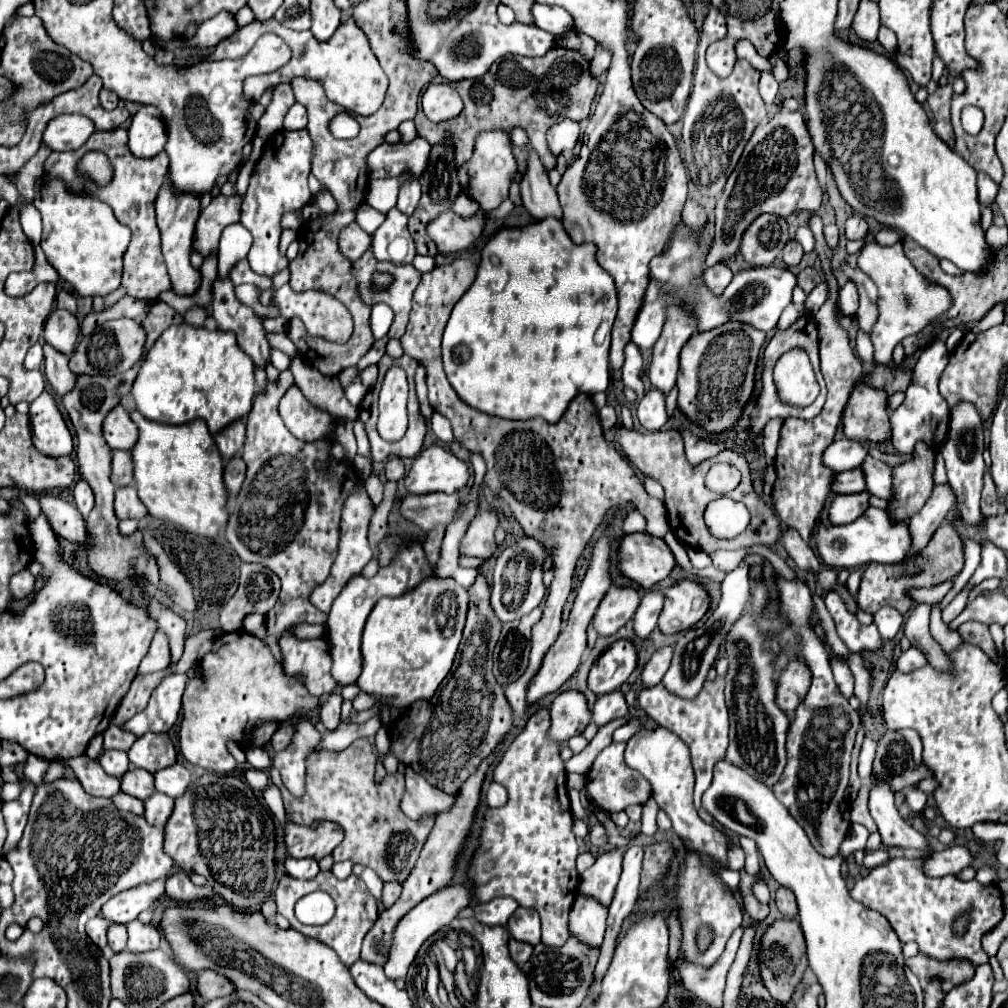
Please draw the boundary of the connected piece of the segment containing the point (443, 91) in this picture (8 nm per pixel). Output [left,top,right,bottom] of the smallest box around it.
[422,84,462,122]

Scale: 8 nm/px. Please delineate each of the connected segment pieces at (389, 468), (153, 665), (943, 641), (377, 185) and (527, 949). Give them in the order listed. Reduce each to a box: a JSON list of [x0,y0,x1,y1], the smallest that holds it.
[[386,458,404,480],[138,632,170,674],[932,604,960,653],[366,178,404,212],[508,938,532,964]]

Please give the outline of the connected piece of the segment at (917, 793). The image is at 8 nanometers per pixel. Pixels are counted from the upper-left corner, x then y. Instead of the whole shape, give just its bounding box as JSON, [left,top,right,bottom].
[904,786,926,812]

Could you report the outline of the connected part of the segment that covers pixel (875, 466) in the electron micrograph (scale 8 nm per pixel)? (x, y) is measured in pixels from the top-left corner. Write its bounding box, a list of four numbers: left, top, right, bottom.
[860,456,894,500]

